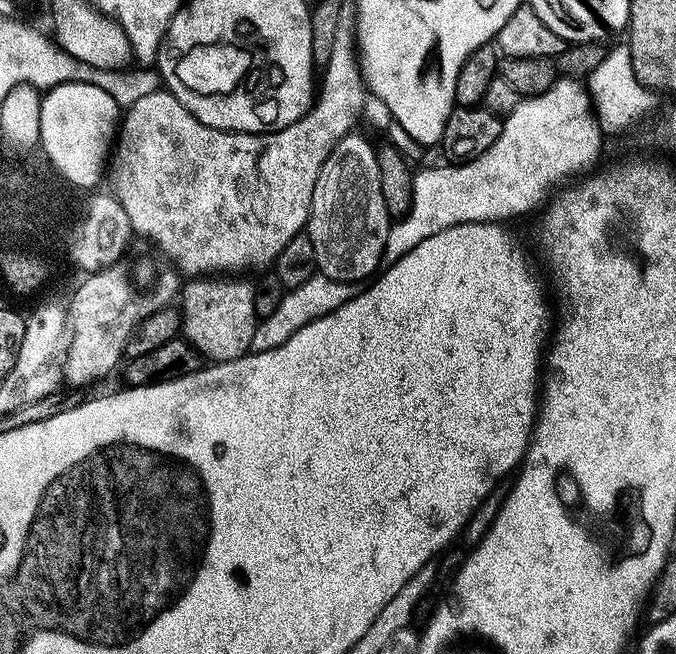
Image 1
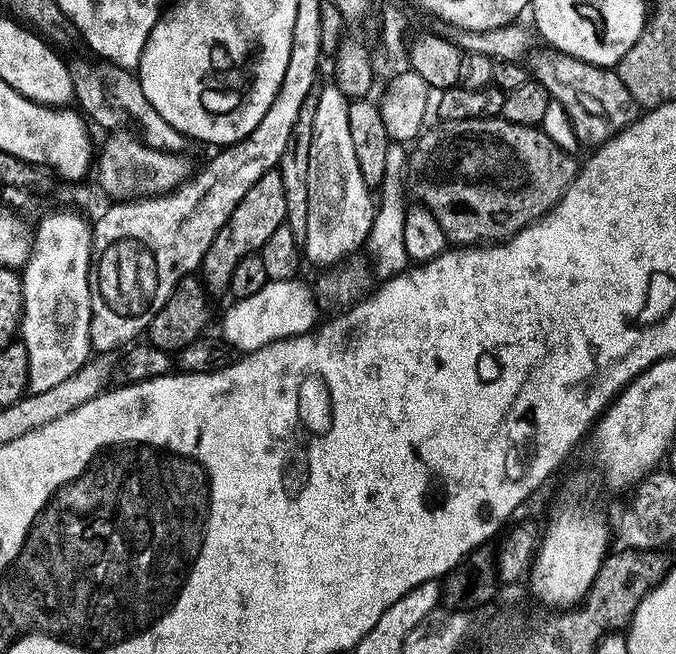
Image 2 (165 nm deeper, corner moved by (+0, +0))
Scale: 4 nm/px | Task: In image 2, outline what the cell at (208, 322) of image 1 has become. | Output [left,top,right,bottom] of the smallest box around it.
[199,171,287,296]

